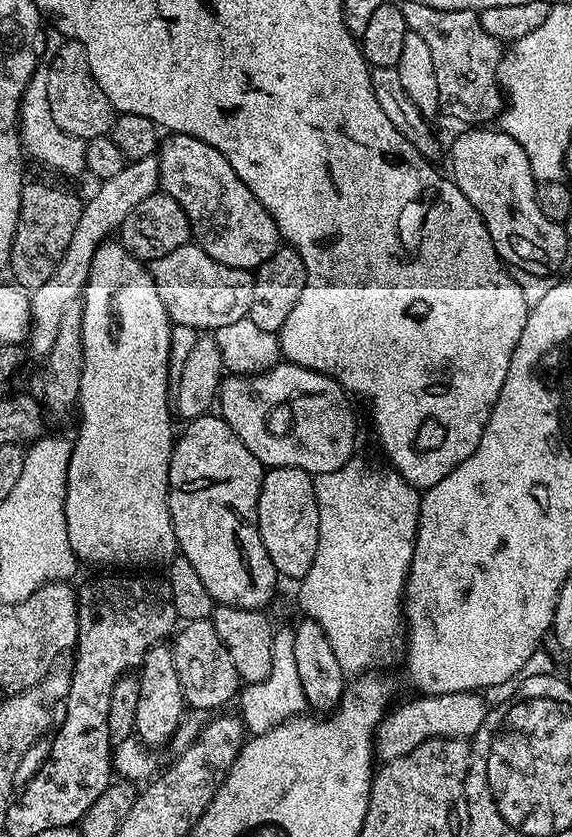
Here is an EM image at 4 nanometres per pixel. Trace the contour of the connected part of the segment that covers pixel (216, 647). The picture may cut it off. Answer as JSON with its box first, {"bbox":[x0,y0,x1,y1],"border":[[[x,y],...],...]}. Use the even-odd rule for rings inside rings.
{"bbox":[170,619,242,708],"border":[[[211,619],[189,620],[183,627],[175,633],[170,647],[174,654],[174,666],[178,666],[178,678],[185,701],[196,708],[220,708],[231,700],[233,703],[241,691],[242,681],[238,670],[234,670],[230,650],[226,650]]]}

